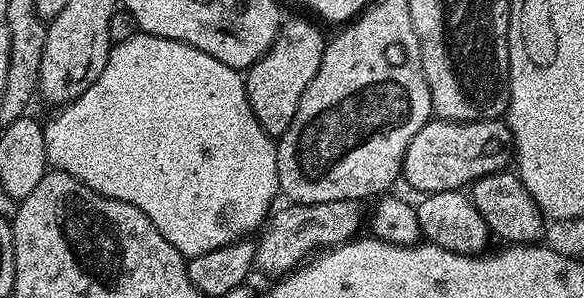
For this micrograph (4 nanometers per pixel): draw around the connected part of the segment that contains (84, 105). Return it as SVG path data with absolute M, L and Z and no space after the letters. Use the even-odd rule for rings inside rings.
M138 32L130 40L115 43L108 51L106 68L102 68L102 76L98 76L98 80L94 80L94 84L90 84L90 88L86 88L82 96L78 96L67 106L59 107L55 111L56 115L49 122L43 123L48 165L51 169L61 170L74 176L82 184L86 184L86 188L102 196L122 200L126 204L134 204L136 210L146 212L154 228L158 228L158 232L162 232L162 236L166 236L166 240L170 240L170 244L174 244L174 248L178 248L178 252L184 255L185 259L197 258L206 252L214 252L218 248L229 246L231 242L247 239L265 225L273 209L272 201L278 198L280 181L276 142L273 135L266 133L262 124L258 124L248 103L244 80L245 75L241 71L222 64L222 60L214 60L214 56L206 56L206 52L190 44Z

